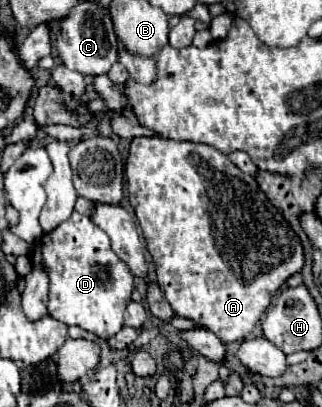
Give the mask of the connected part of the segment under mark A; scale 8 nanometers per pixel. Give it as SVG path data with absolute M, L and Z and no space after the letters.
M133 138L131 142L131 150L129 150L129 158L125 164L125 176L127 176L127 190L129 190L129 202L135 208L137 220L143 228L143 236L145 242L149 244L149 254L153 256L153 262L157 266L157 282L159 288L163 292L163 296L169 300L169 304L173 306L177 316L189 318L195 324L211 330L213 334L217 334L225 344L235 342L235 340L243 340L247 338L255 324L261 320L261 316L265 314L267 306L271 304L273 294L281 288L281 284L301 272L303 264L305 264L305 256L303 256L303 246L299 236L291 230L291 226L287 224L287 220L279 214L279 210L269 202L269 198L265 196L265 192L261 192L259 184L255 182L253 176L241 172L235 164L229 162L229 158L215 150L213 146L207 144L193 144L193 142L177 142L177 140L169 140L169 138Z

